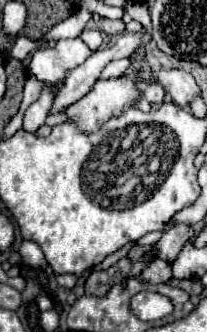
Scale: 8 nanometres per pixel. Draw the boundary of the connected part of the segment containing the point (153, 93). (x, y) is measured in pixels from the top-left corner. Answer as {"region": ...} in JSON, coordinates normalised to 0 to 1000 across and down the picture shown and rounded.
{"region":[[[739,250],[739,256],[710,256],[710,262],[700,262],[691,286],[700,286],[700,298],[710,298],[720,310],[768,316],[768,310],[787,310],[787,298],[797,298],[797,268],[787,268],[778,256]]]}

